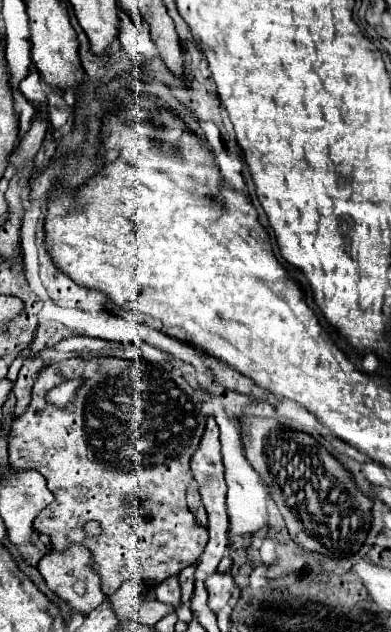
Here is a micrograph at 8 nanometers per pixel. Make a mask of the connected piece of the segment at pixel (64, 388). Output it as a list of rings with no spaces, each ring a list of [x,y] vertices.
[[[72,379],[72,381],[64,381],[56,387],[52,387],[48,393],[46,393],[46,403],[54,405],[56,409],[64,409],[66,405],[72,403],[76,391],[84,385],[84,379]]]

